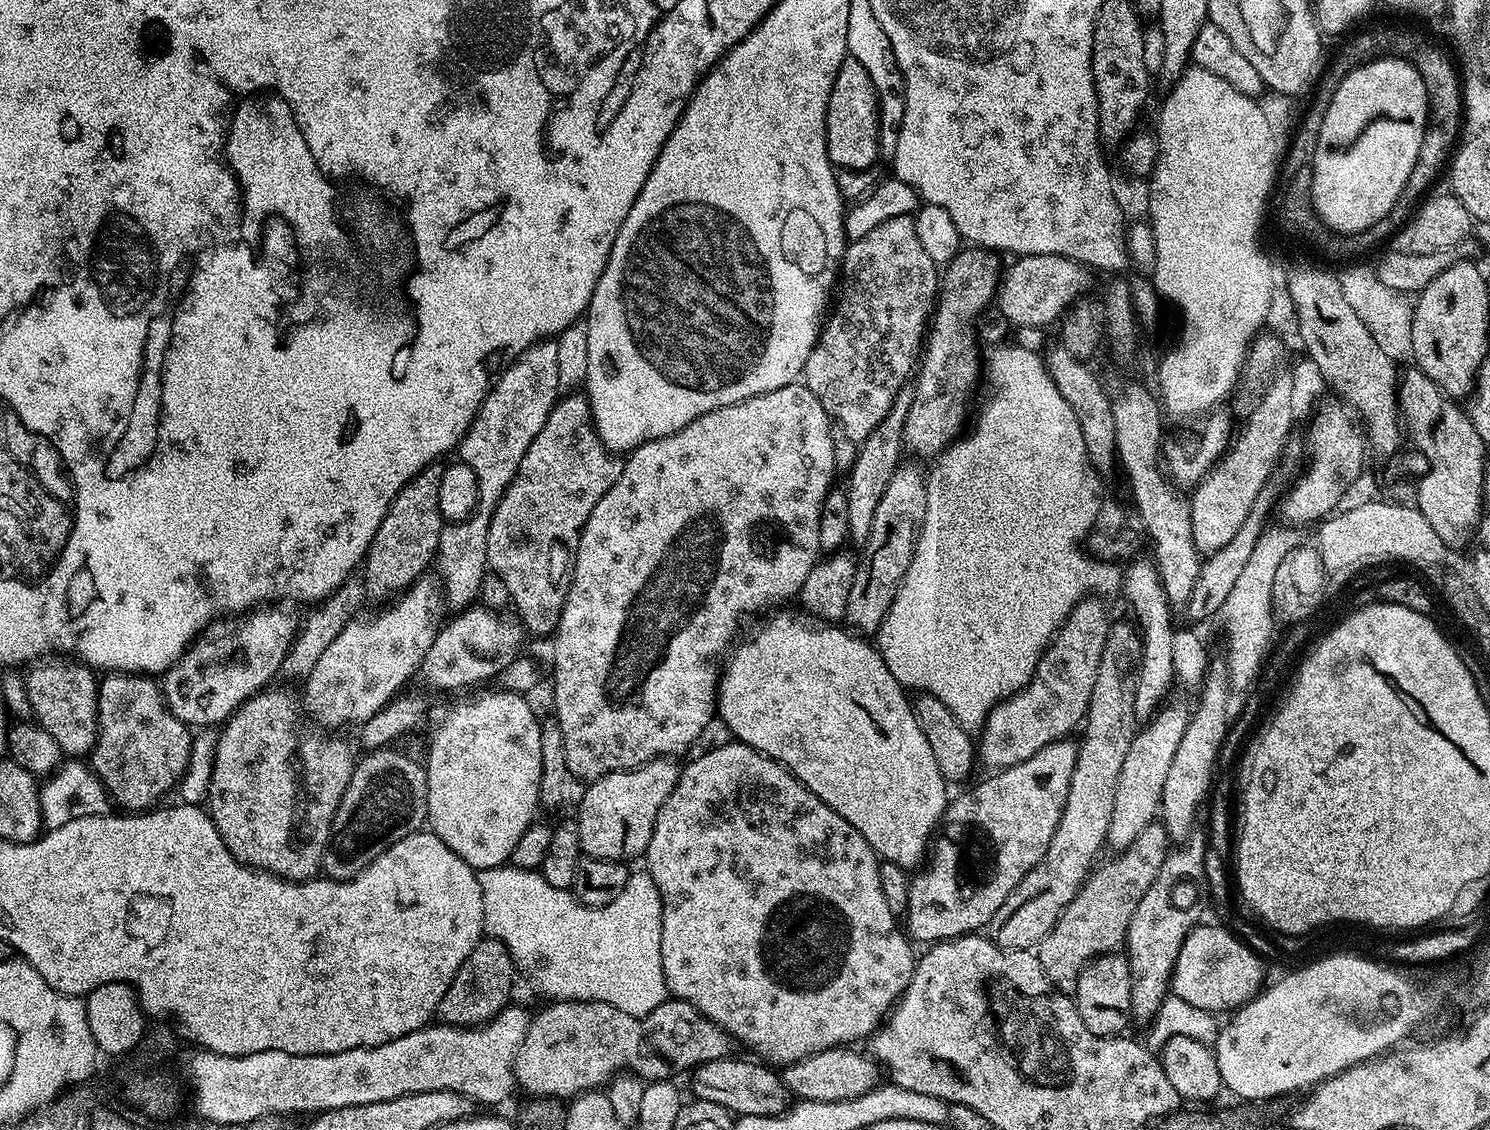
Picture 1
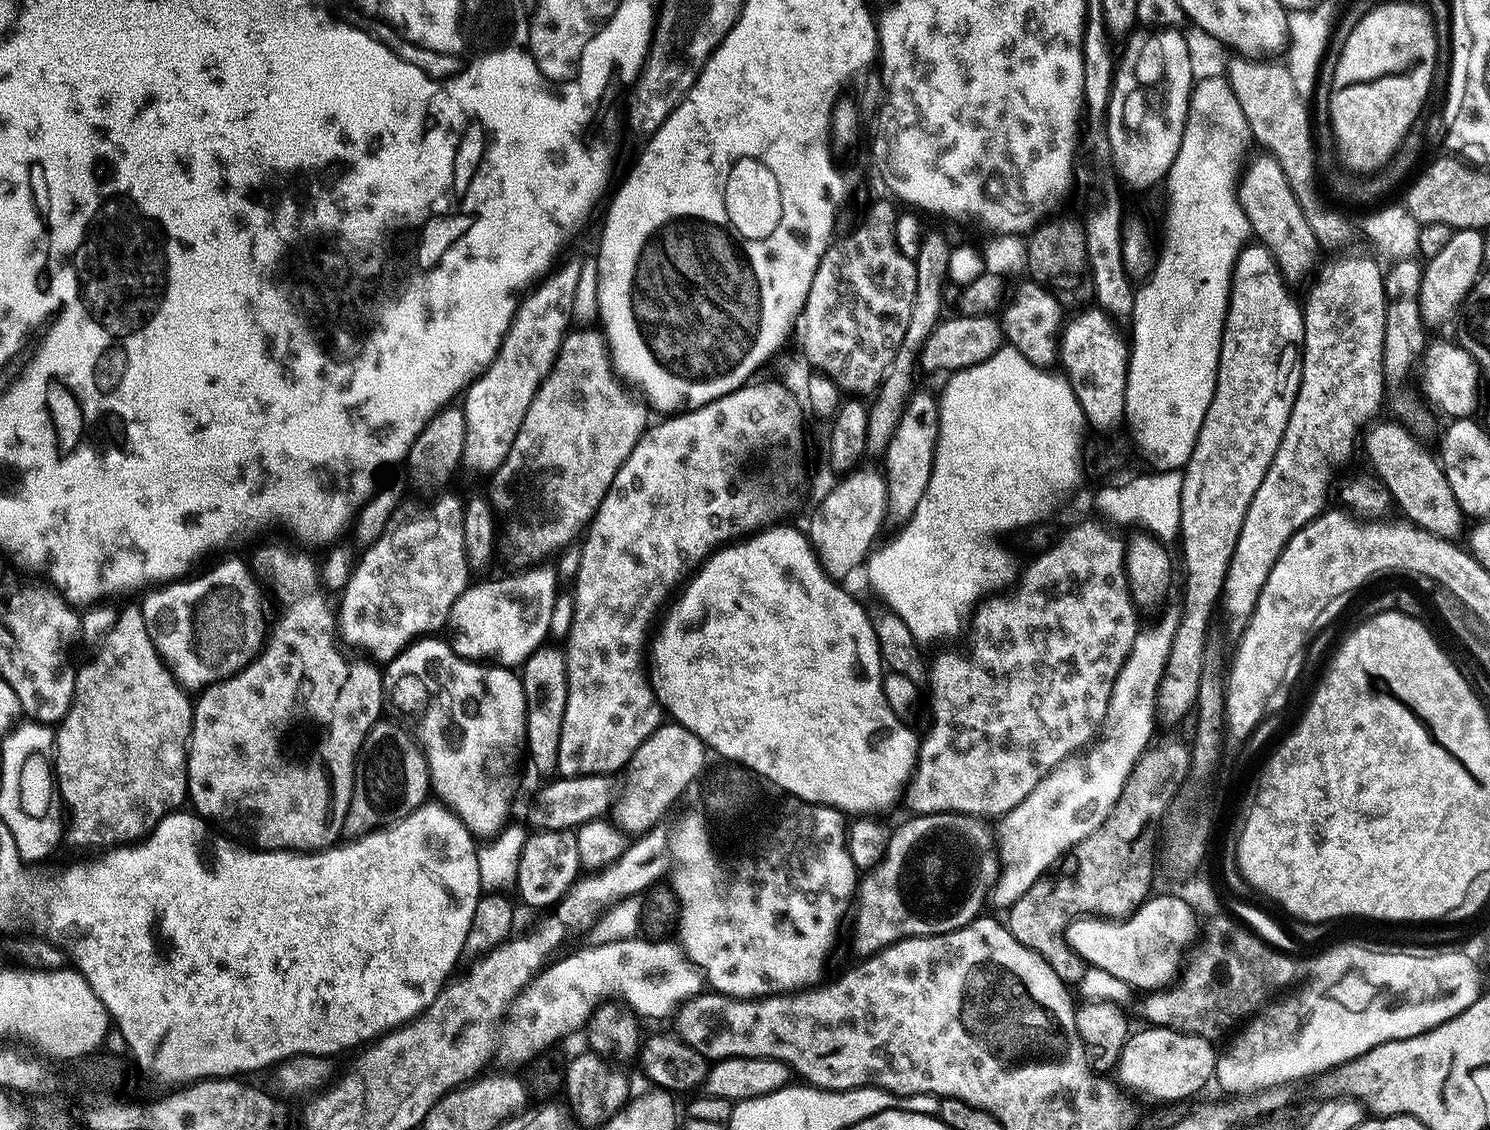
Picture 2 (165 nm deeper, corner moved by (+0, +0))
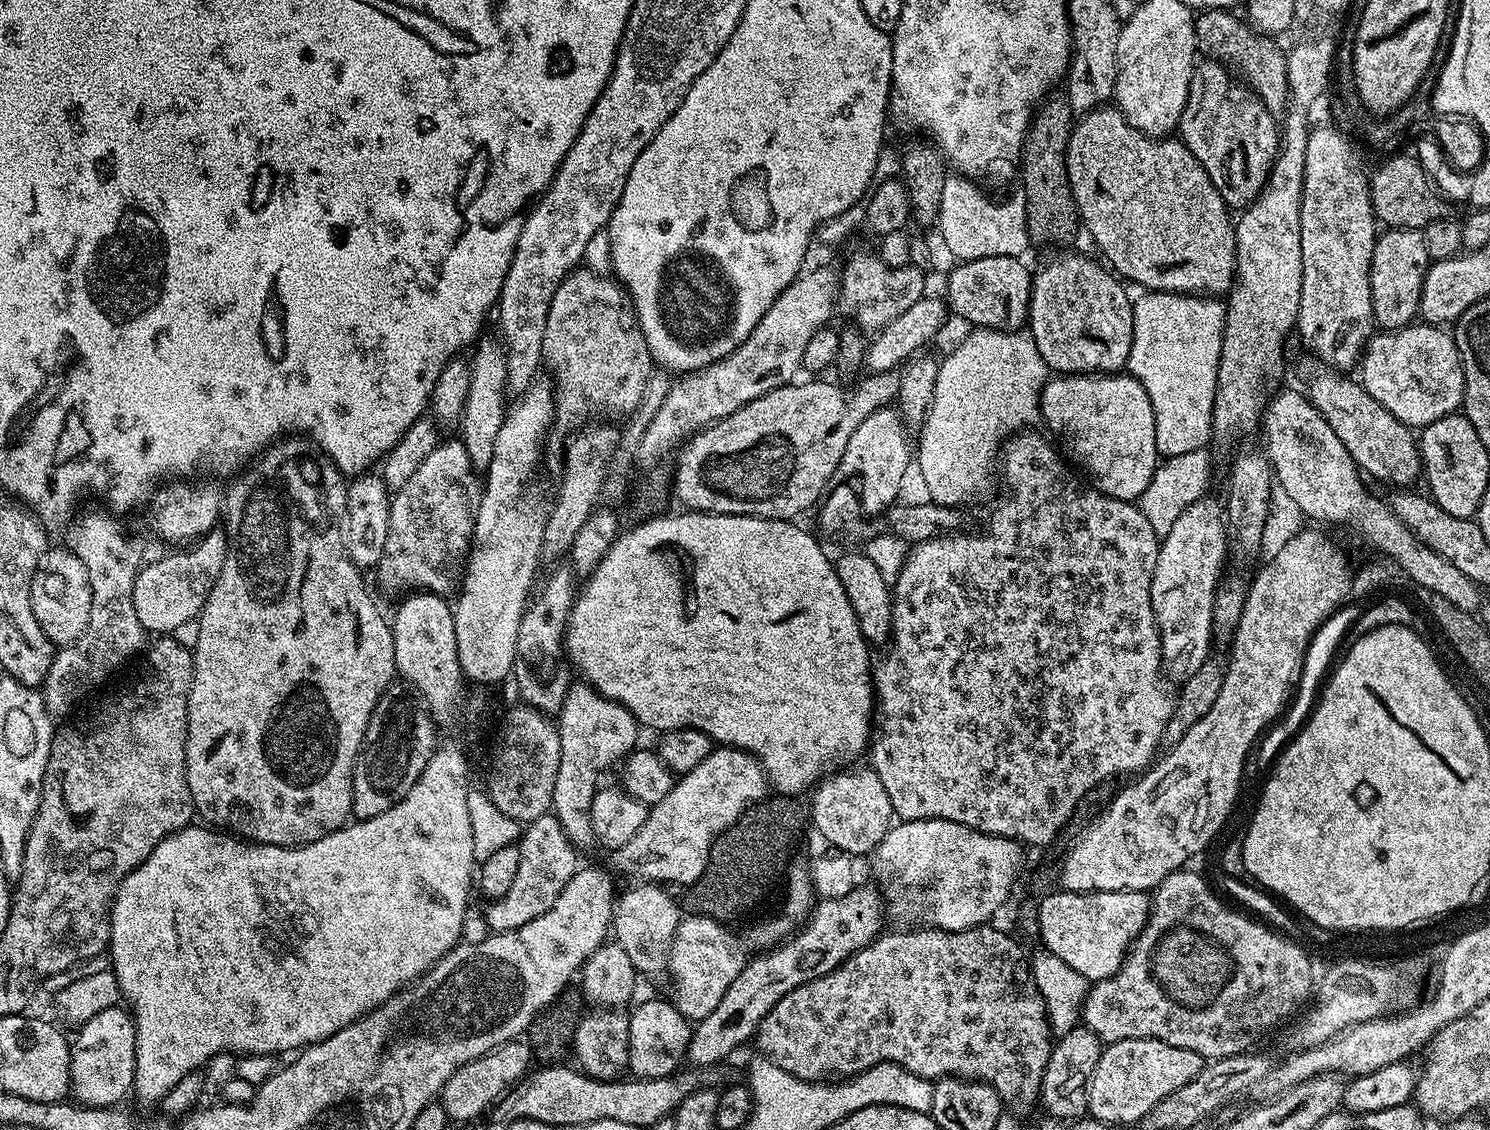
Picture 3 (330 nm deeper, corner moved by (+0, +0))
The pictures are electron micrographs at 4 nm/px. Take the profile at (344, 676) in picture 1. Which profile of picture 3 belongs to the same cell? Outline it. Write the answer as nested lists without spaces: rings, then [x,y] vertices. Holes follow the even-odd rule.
[[[455,438],[456,440],[448,440],[437,443],[436,449],[425,458],[422,466],[418,466],[418,471],[406,481],[406,486],[395,489],[394,495],[391,497],[389,506],[389,533],[386,534],[386,544],[384,556],[381,558],[378,565],[380,572],[380,584],[384,588],[389,588],[392,592],[403,593],[405,590],[423,590],[426,592],[434,592],[437,596],[445,598],[451,597],[453,593],[459,589],[464,579],[464,566],[468,563],[468,549],[472,546],[472,535],[474,534],[474,522],[476,521],[476,508],[480,505],[480,494],[482,491],[482,480],[477,469],[473,468],[470,462],[470,454],[466,454],[466,446],[463,439]]]

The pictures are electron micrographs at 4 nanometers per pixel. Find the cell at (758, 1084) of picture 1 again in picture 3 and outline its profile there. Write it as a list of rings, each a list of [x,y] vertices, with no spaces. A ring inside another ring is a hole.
[[[644,1000],[640,1005],[637,1003],[628,1016],[628,1068],[633,1077],[649,1080],[671,1076],[681,1067],[680,1063],[685,1063],[692,1028],[675,1003],[665,1000]]]

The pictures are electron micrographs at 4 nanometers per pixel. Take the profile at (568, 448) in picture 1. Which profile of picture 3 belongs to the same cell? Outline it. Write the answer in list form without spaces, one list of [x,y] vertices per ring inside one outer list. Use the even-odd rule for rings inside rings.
[[[583,266],[577,267],[564,279],[563,287],[550,302],[550,314],[546,314],[546,334],[542,338],[542,360],[552,371],[550,380],[556,397],[555,427],[579,429],[585,423],[583,420],[595,412],[604,416],[627,417],[643,402],[649,381],[654,376],[654,361],[640,329],[624,325],[626,293],[615,279],[594,274]]]

